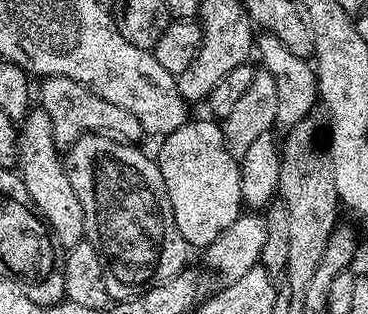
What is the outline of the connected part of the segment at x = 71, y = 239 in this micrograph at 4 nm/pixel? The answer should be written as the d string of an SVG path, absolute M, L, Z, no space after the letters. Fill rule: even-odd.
M38 105L33 106L19 124L16 158L26 193L30 193L34 205L40 210L40 218L51 227L53 237L65 249L81 243L85 238L86 213L82 209L82 201L78 201L78 193L74 193L74 185L70 185L61 148L54 141L50 117Z

